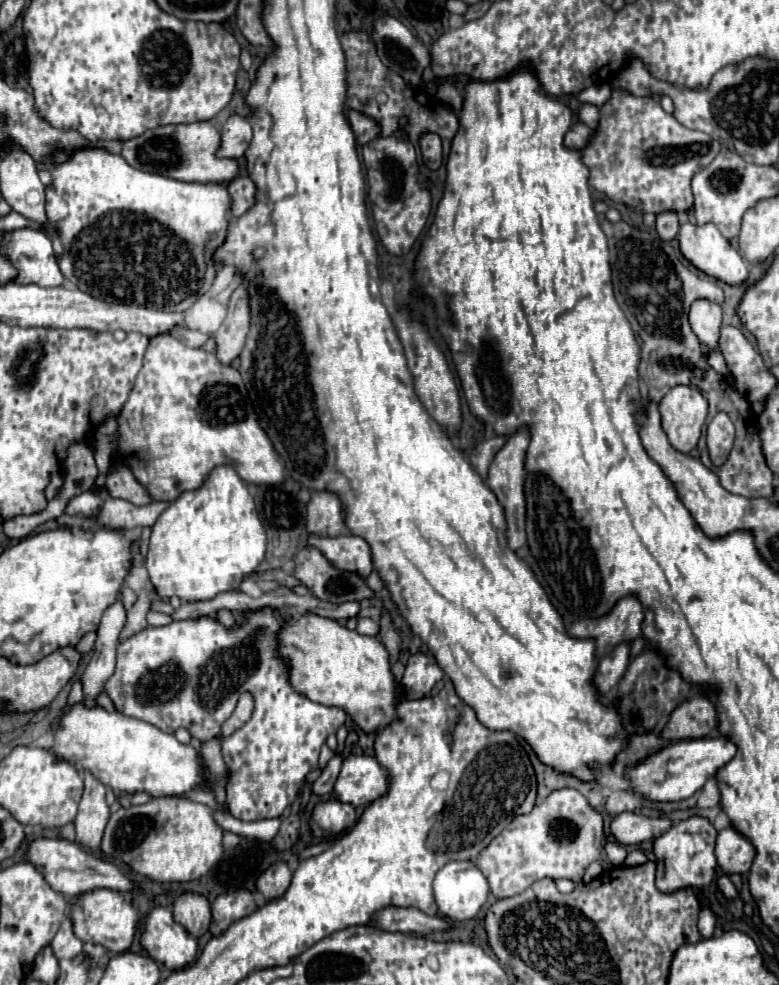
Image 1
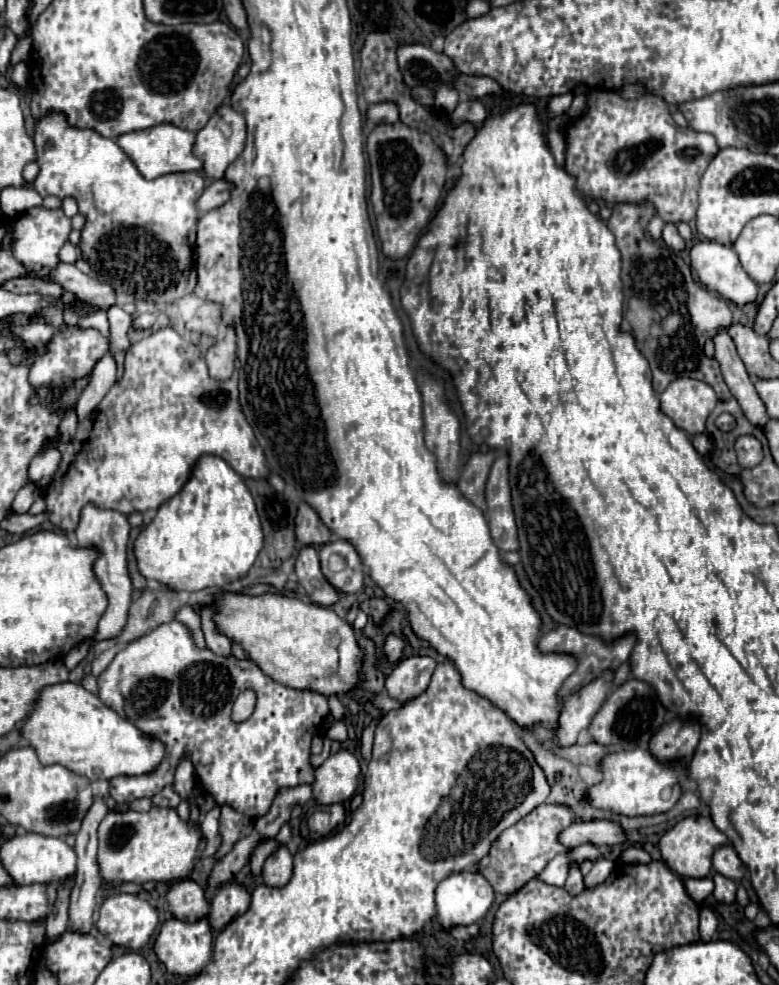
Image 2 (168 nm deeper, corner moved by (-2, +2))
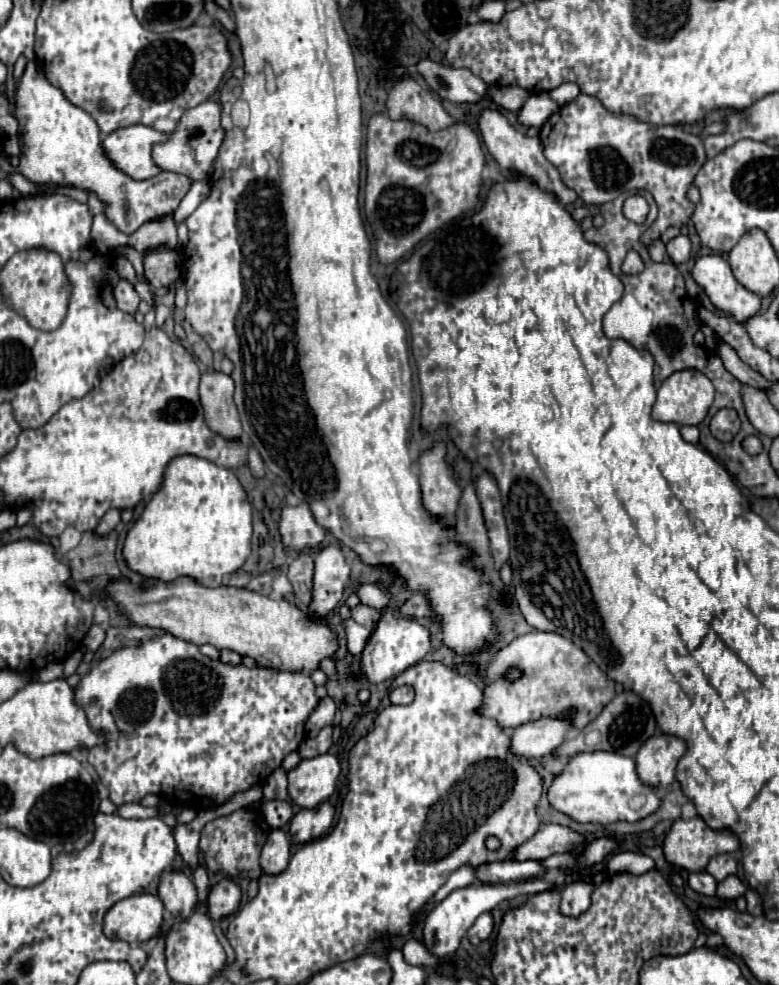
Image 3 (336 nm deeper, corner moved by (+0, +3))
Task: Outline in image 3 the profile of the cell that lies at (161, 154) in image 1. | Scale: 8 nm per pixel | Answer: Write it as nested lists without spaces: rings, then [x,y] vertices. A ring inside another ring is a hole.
[[[130,125],[116,129],[102,139],[106,157],[132,179],[150,179],[160,173],[152,161],[152,145],[166,141],[168,135],[146,125]]]

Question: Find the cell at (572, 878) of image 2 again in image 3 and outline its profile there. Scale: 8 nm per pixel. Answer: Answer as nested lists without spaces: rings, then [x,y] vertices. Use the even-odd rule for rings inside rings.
[[[597,872],[590,883],[574,881],[564,887],[562,891],[562,903],[560,903],[560,913],[566,917],[578,917],[580,913],[588,911],[590,907],[590,895],[604,880],[606,875]]]

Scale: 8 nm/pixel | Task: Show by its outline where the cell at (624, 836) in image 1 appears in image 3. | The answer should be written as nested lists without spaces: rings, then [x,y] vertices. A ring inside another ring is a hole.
[[[544,825],[540,827],[526,843],[514,849],[512,861],[542,861],[554,853],[574,851],[582,847],[582,837],[576,831],[570,831],[562,825]]]

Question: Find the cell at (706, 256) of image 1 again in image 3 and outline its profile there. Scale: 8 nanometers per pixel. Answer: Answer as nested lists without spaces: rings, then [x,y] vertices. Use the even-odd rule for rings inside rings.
[[[722,255],[700,257],[692,269],[692,277],[706,291],[712,305],[730,319],[746,323],[760,311],[760,297],[744,289],[732,275],[728,261]]]

